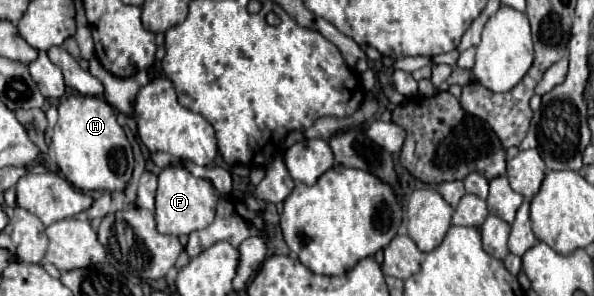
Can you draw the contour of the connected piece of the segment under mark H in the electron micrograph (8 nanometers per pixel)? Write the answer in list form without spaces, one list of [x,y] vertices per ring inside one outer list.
[[[70,95],[58,105],[58,123],[52,135],[52,149],[62,175],[80,191],[120,193],[128,187],[134,171],[132,147],[116,121],[114,107],[102,97]]]

